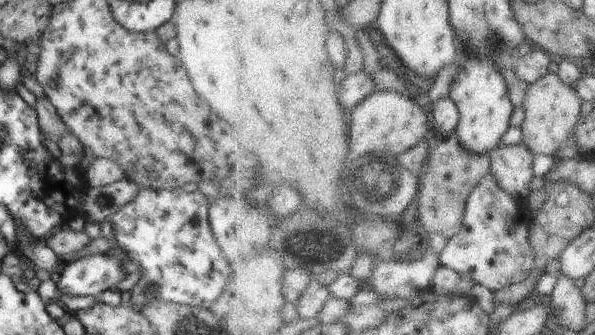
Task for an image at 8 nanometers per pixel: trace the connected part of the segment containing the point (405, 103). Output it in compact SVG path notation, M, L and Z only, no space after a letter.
M377 91L353 110L350 134L352 148L356 152L354 156L359 158L370 152L390 152L398 156L419 146L430 130L430 120L424 111L413 98L402 96L395 91Z

